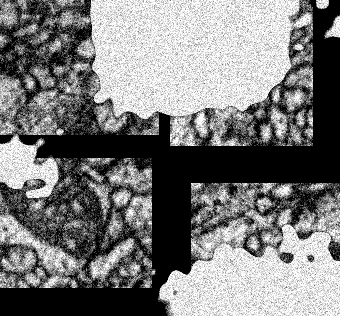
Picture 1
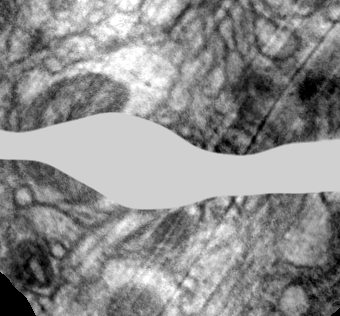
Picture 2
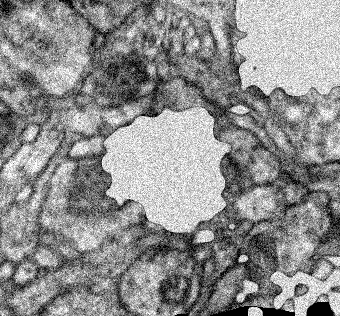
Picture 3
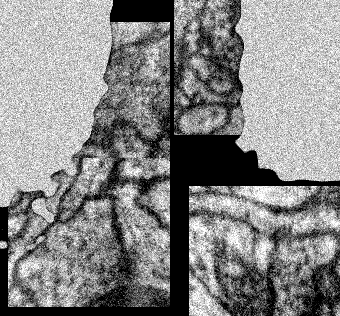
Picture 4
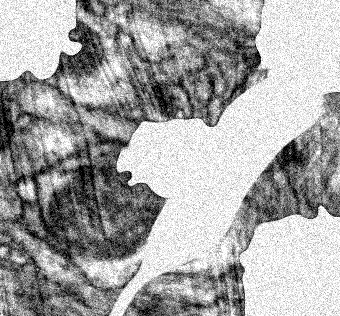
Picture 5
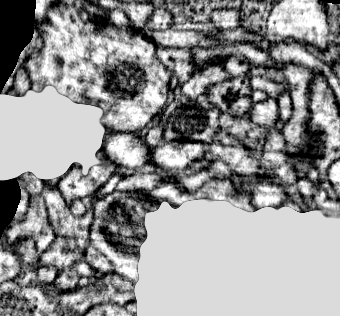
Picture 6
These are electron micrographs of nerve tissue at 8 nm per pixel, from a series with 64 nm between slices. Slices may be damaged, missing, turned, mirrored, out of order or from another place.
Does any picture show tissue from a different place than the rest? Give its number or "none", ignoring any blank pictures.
4

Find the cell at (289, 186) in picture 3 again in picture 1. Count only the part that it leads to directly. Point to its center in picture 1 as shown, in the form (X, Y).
(73, 83)

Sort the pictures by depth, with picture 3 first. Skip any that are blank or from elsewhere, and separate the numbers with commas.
3, 6, 2, 5, 1

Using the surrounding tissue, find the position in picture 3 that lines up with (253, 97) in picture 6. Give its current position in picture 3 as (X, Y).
(183, 39)

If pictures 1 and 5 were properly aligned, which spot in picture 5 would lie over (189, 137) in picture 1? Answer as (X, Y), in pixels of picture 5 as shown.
(338, 163)

